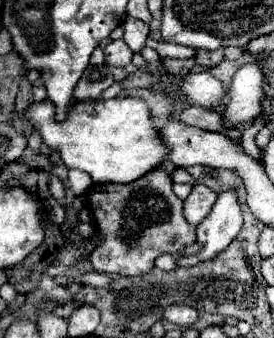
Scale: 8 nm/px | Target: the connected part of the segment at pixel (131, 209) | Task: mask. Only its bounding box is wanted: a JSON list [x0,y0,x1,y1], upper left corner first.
[88,168,196,276]

